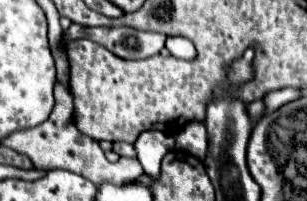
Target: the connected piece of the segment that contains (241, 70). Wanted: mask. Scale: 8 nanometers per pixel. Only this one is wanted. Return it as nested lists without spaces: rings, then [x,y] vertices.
[[[247,48],[243,58],[237,60],[231,70],[229,70],[229,82],[231,84],[239,84],[243,80],[251,80],[253,78],[253,70],[251,70],[251,60],[255,56],[255,51],[253,48]]]

